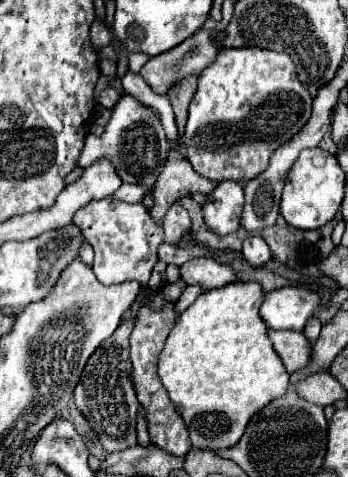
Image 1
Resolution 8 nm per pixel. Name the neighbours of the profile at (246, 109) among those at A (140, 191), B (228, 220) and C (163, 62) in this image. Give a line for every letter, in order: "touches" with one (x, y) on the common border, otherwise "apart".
A: apart
B: touches (232, 180)
C: touches (210, 62)

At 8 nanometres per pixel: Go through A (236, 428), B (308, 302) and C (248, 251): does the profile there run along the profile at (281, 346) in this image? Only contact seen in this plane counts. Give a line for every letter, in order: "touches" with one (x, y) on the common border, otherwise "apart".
A: touches (276, 352)
B: touches (285, 329)
C: apart

